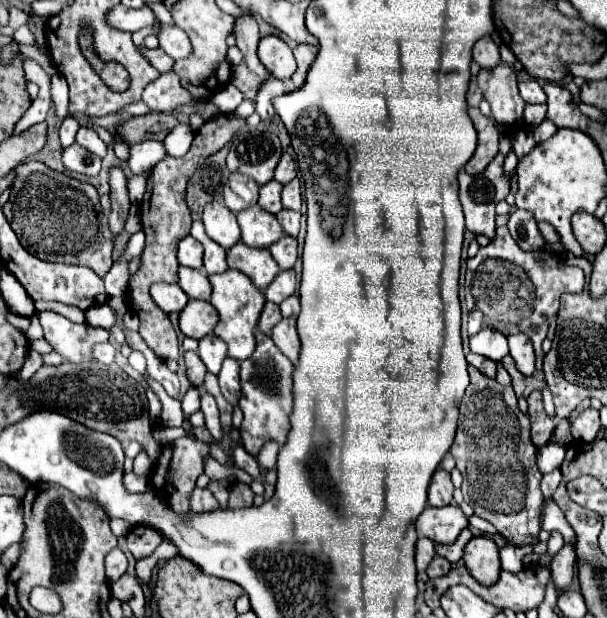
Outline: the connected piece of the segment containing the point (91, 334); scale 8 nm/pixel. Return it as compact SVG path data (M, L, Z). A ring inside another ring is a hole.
M41 312L39 320L45 332L45 340L53 346L55 352L73 364L93 360L93 344L107 342L109 338L105 328L75 324L57 312Z

